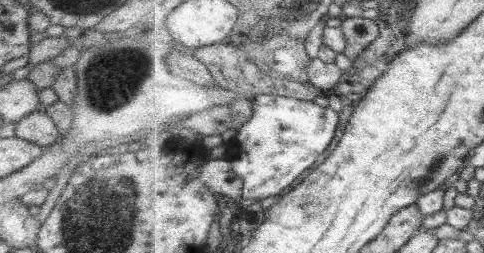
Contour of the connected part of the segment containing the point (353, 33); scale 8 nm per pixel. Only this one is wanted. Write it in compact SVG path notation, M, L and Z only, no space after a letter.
M363 17L342 18L342 27L349 43L345 54L352 62L382 33L375 19Z

